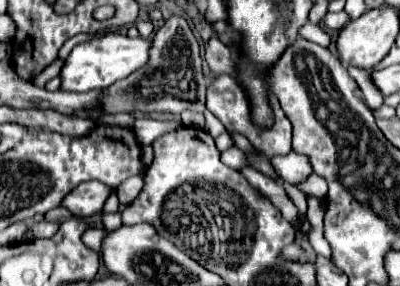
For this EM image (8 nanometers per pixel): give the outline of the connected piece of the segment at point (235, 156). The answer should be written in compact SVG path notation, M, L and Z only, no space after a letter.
M229 148L229 150L225 150L223 154L221 154L223 158L221 158L221 162L223 164L227 164L229 168L235 168L235 170L243 170L243 168L247 168L249 166L249 162L247 162L247 158L245 158L245 152L241 152L239 148Z

